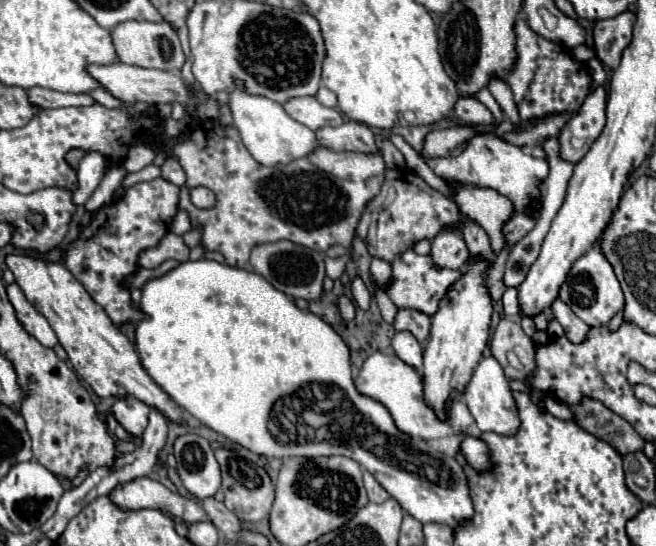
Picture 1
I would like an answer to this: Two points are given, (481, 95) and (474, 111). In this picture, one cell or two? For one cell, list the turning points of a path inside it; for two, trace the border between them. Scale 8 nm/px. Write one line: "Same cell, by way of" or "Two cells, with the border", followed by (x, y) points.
Two cells, with the border (471, 96), (472, 98), (475, 98), (478, 102), (484, 104), (486, 108), (489, 108), (493, 112), (494, 122)

